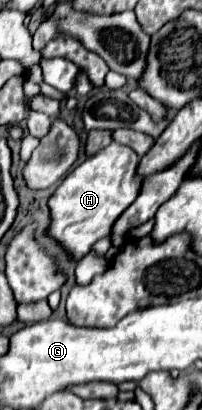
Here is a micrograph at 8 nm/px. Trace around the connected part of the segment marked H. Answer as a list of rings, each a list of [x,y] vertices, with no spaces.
[[[112,142],[110,146],[98,150],[86,162],[82,162],[74,172],[70,172],[50,198],[50,234],[74,256],[82,258],[90,252],[92,244],[112,232],[118,216],[136,200],[142,176],[136,174],[138,154],[132,148]]]

